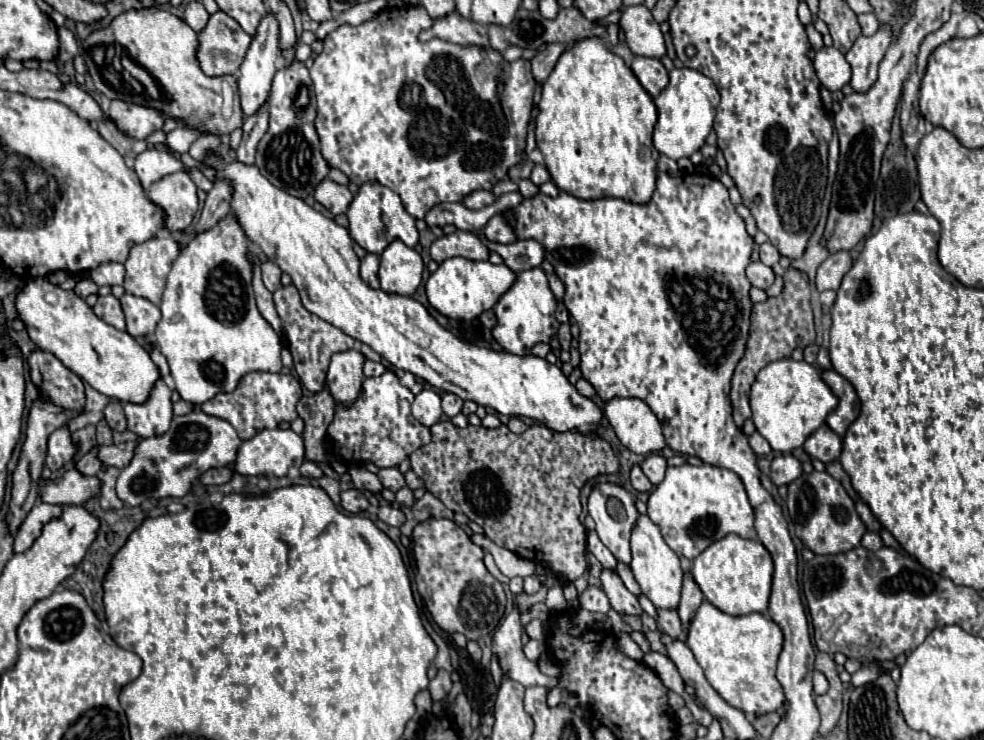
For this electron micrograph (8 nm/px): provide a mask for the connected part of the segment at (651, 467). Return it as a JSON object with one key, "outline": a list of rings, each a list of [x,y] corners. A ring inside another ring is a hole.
{"outline":[[[649,454],[649,456],[641,462],[641,470],[643,470],[645,476],[651,480],[651,484],[657,486],[657,484],[665,478],[667,460],[665,460],[661,454]]]}

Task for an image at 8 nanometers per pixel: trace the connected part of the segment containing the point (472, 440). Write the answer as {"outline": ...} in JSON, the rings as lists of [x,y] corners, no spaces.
{"outline":[[[447,422],[431,426],[431,442],[415,450],[411,458],[413,472],[425,482],[425,488],[439,498],[449,510],[469,516],[483,526],[487,538],[535,564],[549,562],[551,570],[561,572],[567,582],[577,580],[585,568],[585,526],[579,522],[581,486],[597,474],[619,470],[615,450],[599,434],[555,432],[547,426],[533,424],[523,434],[513,434],[507,426],[489,430],[485,426],[467,426],[465,430]]]}

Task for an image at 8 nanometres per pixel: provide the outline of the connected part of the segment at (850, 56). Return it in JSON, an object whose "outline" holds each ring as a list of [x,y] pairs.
{"outline":[[[881,26],[873,36],[859,36],[853,48],[845,54],[845,60],[851,66],[851,80],[849,86],[855,92],[867,92],[877,78],[877,66],[883,60],[891,44],[891,28]]]}

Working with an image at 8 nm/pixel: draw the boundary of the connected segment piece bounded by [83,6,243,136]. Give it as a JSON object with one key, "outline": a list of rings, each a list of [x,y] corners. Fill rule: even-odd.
{"outline":[[[151,6],[151,8],[131,8],[117,18],[111,20],[109,26],[91,32],[83,42],[83,58],[87,64],[87,70],[93,78],[93,84],[99,92],[103,92],[107,98],[117,98],[125,102],[135,104],[147,104],[151,108],[161,110],[163,114],[169,114],[169,118],[181,118],[183,124],[191,128],[199,128],[201,132],[211,132],[223,136],[225,132],[233,132],[241,126],[243,114],[239,104],[239,92],[237,92],[237,78],[235,76],[219,76],[209,78],[203,74],[197,58],[197,34],[175,14]],[[119,44],[125,48],[129,58],[143,66],[159,84],[161,98],[151,98],[147,94],[147,88],[133,78],[127,70],[119,68],[117,62],[109,64],[109,68],[103,68],[103,60],[109,58],[105,54],[105,46]]]}

